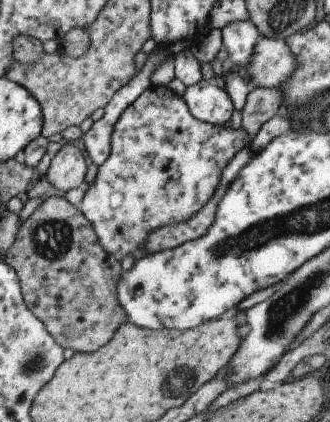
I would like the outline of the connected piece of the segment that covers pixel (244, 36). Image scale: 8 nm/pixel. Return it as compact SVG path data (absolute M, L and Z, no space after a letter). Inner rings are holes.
M246 18L225 23L220 29L221 44L228 53L227 67L236 69L243 80L247 81L245 67L248 65L254 44L260 38L254 24Z

